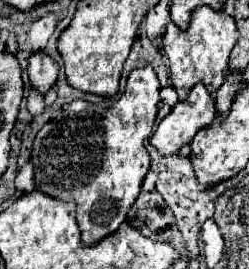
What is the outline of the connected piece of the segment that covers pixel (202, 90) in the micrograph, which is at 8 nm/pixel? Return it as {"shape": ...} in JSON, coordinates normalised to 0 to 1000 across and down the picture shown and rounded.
{"shape":[[[787,316],[755,368],[739,383],[707,383],[707,398],[651,442],[627,494],[602,509],[602,539],[643,576],[699,576],[715,569],[747,532],[771,524],[771,509],[835,472],[867,435],[859,375],[819,316]]]}

